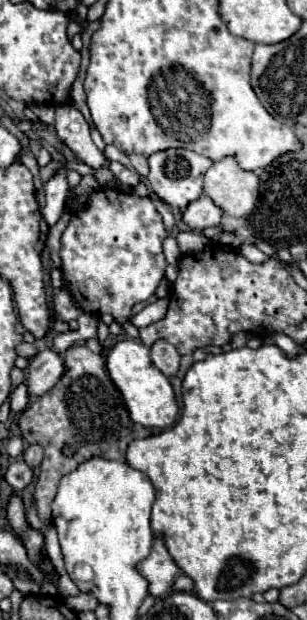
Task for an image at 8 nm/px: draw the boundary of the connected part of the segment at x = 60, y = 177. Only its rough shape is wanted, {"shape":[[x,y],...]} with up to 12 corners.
{"shape":[[61,168],[47,184],[47,204],[41,210],[53,226],[67,200],[67,168]]}

